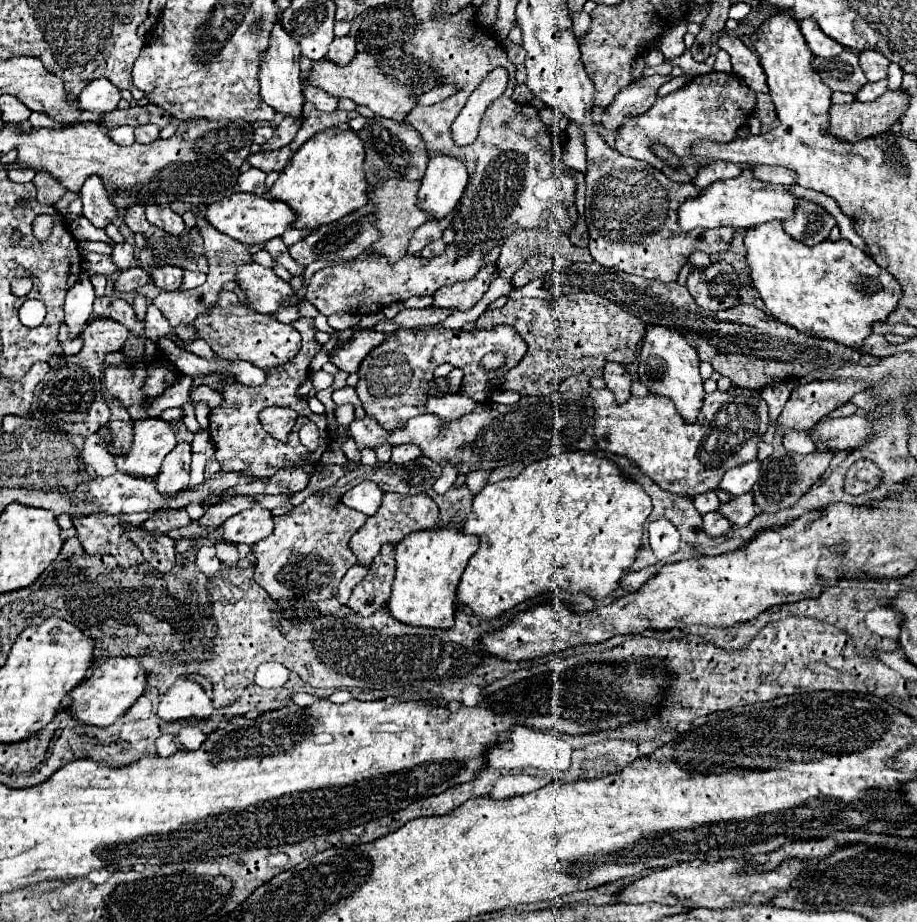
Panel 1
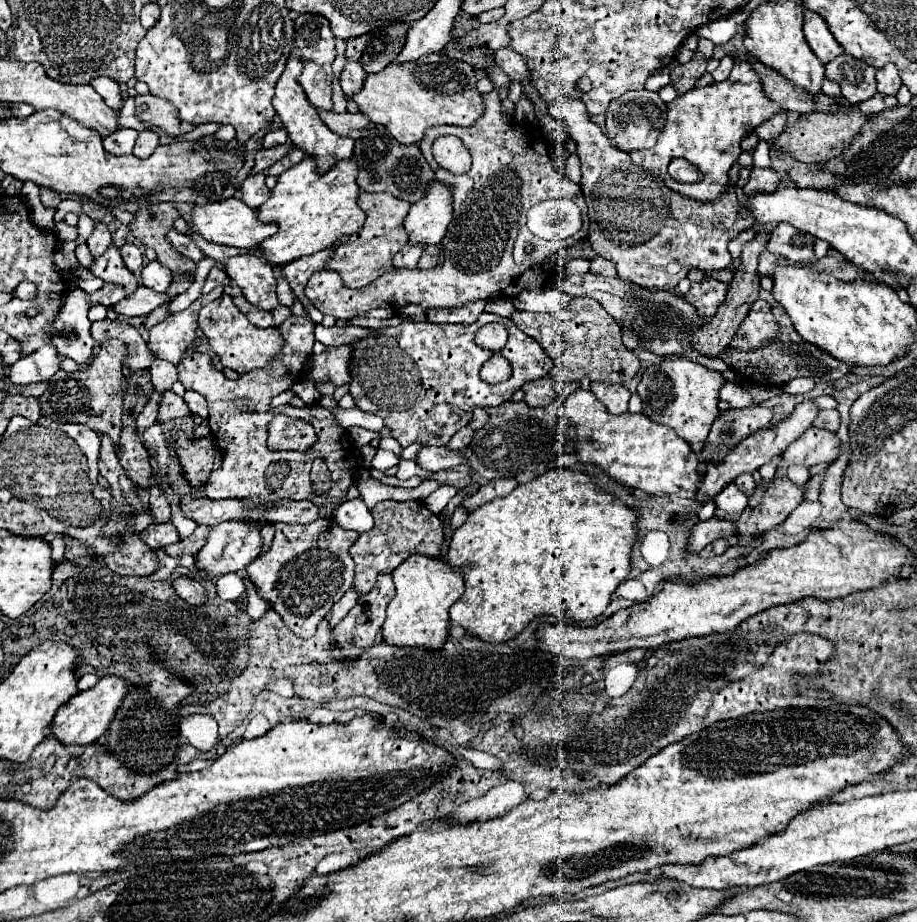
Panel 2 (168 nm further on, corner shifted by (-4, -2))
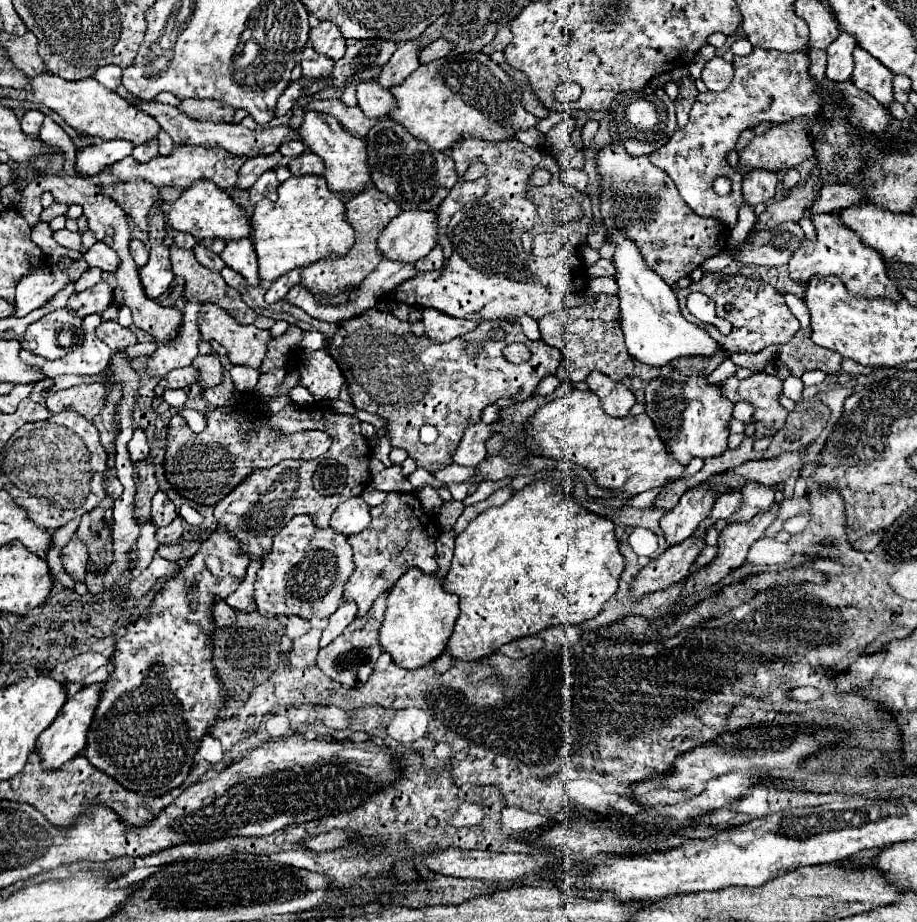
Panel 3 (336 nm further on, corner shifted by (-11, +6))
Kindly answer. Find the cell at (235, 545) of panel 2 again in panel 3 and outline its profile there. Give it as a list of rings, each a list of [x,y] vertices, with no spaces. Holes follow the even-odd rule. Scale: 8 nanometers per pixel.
[[[222,527],[216,529],[200,545],[188,565],[162,585],[142,617],[128,625],[126,635],[116,641],[110,657],[114,669],[104,681],[100,703],[88,729],[84,757],[92,767],[118,781],[124,789],[146,793],[148,797],[162,797],[186,781],[194,765],[198,745],[202,737],[210,733],[210,727],[214,727],[218,711],[228,697],[226,687],[212,665],[212,607],[218,599],[226,601],[226,597],[238,589],[246,569],[248,555],[240,555],[240,543],[228,539],[228,531]]]

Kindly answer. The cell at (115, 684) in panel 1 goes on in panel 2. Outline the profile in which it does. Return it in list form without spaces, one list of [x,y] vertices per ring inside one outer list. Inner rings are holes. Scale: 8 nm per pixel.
[[[105,675],[97,681],[95,687],[77,693],[73,699],[69,699],[69,703],[65,703],[65,707],[61,707],[61,711],[57,711],[57,719],[53,719],[51,733],[65,745],[93,743],[109,729],[109,725],[113,723],[113,719],[117,715],[117,709],[121,707],[123,699],[127,695],[129,695],[129,687],[123,677]]]

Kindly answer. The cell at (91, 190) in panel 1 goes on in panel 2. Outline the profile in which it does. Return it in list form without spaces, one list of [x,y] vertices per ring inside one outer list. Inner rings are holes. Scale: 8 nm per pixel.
[[[95,221],[95,229],[91,233],[91,237],[87,239],[87,247],[91,249],[93,257],[99,257],[107,251],[107,247],[111,247],[113,239],[111,239],[111,231],[103,221]]]

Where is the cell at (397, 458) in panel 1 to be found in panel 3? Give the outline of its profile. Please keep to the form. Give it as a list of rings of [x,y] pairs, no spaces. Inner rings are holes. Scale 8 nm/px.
[[[478,421],[476,425],[470,425],[464,433],[464,439],[460,441],[458,449],[454,451],[454,463],[464,467],[476,467],[486,457],[486,441],[496,431],[492,425],[486,425],[484,421]]]

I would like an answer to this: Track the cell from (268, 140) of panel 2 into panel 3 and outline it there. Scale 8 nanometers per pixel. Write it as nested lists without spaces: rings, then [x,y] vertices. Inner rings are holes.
[[[292,141],[292,143],[284,143],[284,147],[280,147],[280,153],[286,157],[296,157],[302,155],[306,151],[306,145],[302,141]]]

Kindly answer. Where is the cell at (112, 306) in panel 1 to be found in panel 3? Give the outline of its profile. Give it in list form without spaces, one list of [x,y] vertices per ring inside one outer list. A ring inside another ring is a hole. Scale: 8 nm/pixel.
[[[104,321],[98,329],[96,329],[96,335],[98,339],[102,339],[112,351],[118,351],[118,349],[124,349],[128,345],[136,345],[136,335],[126,329],[126,327],[120,327],[116,321]]]

